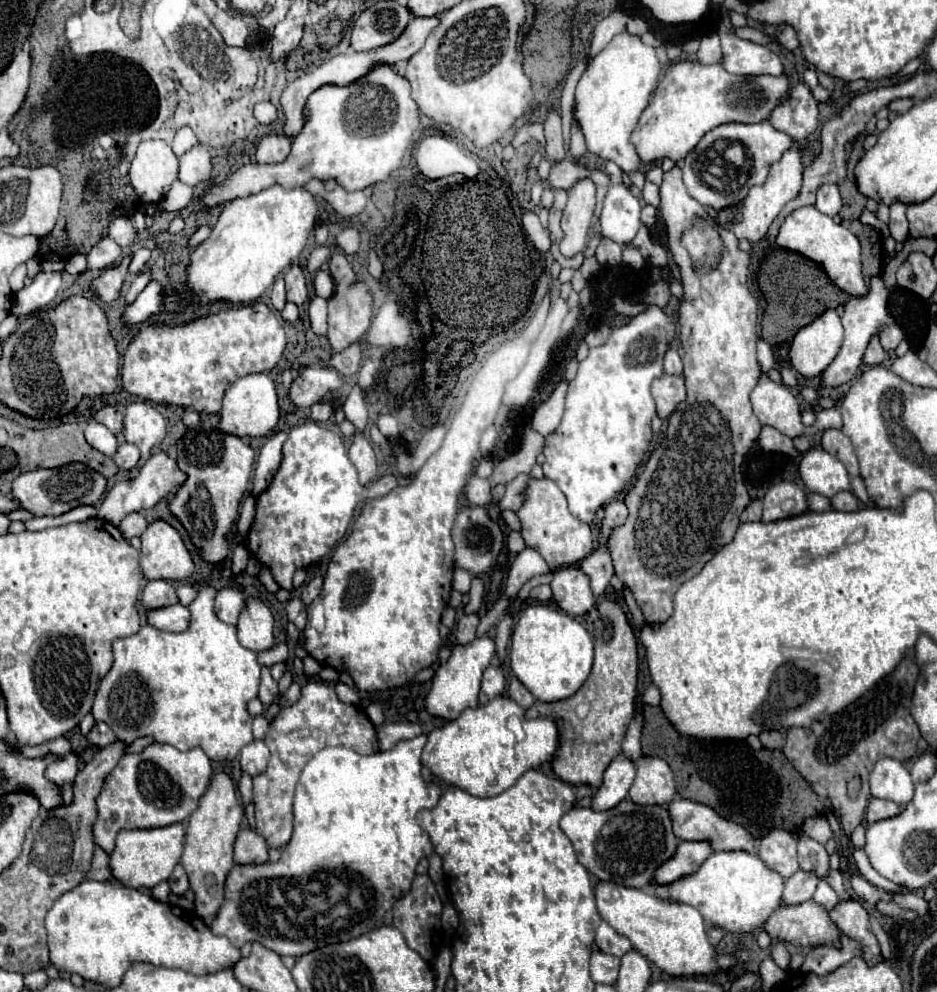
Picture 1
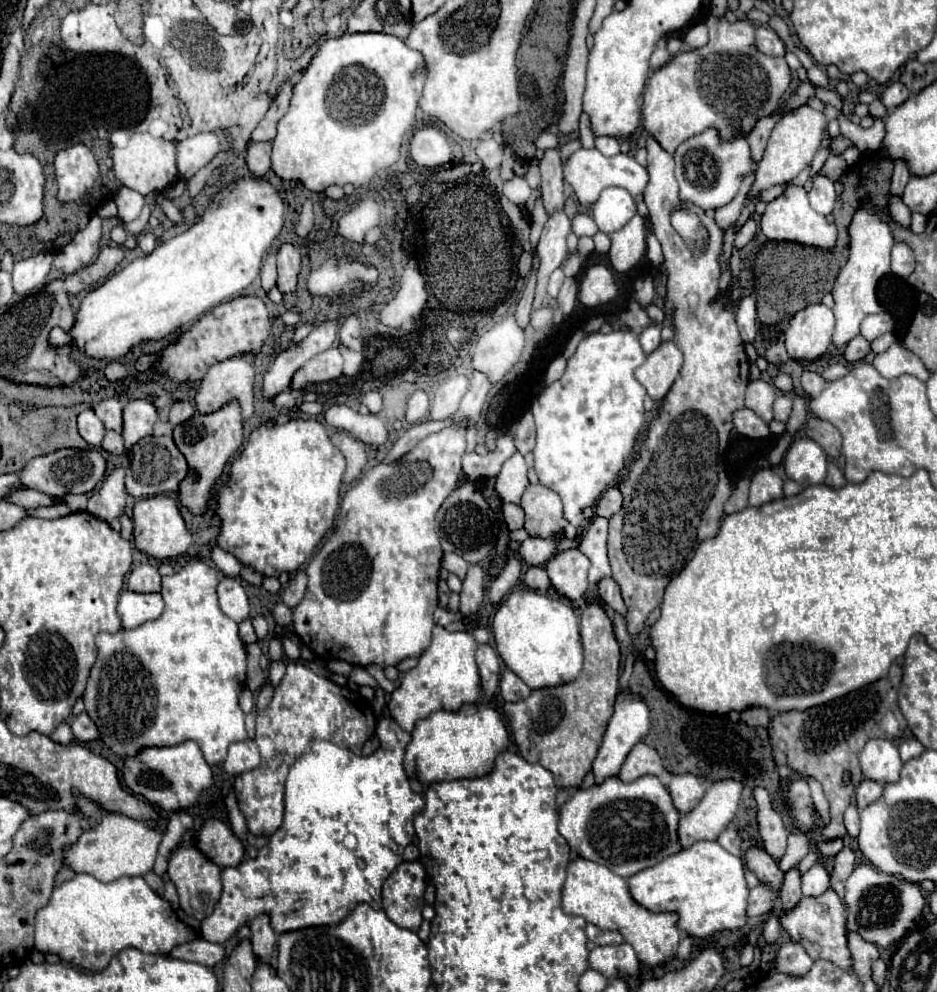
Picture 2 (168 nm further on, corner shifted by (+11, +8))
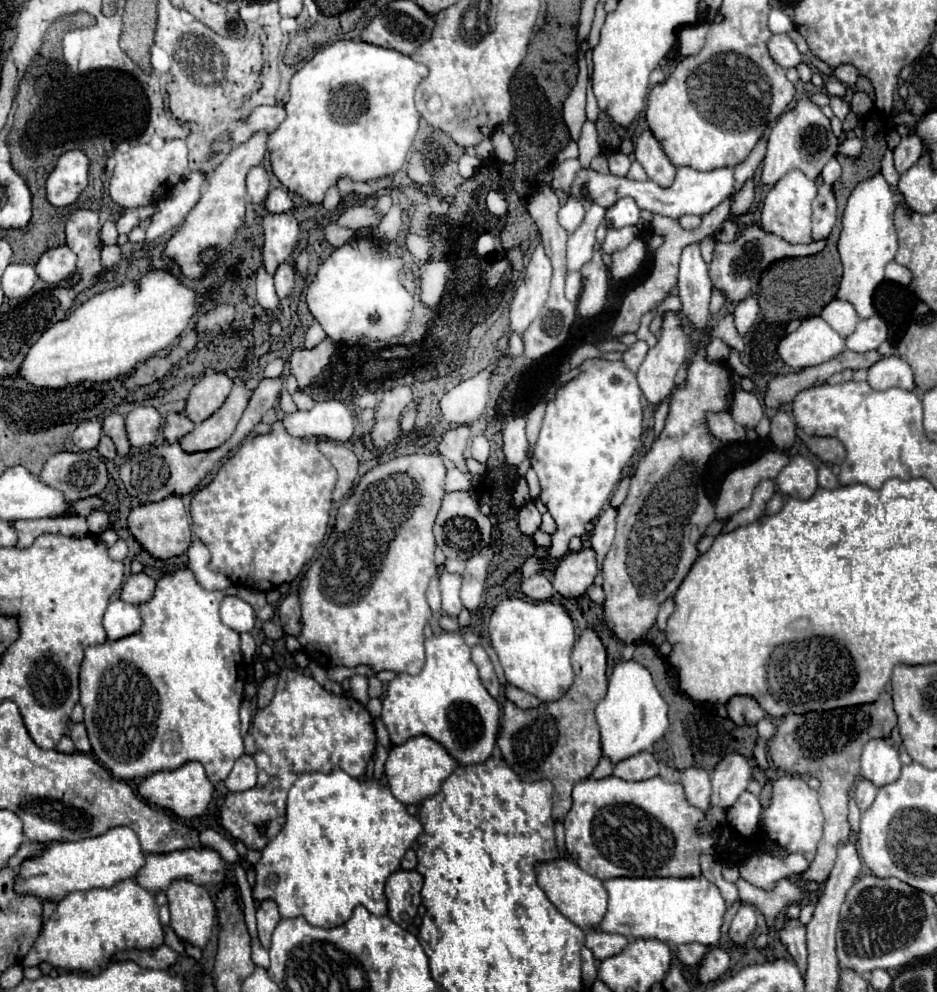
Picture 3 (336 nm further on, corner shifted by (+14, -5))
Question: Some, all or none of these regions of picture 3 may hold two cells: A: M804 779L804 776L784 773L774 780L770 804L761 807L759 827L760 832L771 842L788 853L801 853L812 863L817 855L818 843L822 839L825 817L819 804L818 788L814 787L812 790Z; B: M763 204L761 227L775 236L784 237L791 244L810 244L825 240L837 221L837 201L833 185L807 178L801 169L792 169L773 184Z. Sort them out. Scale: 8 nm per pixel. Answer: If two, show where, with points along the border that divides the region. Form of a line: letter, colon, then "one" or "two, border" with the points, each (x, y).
A: one
B: two, border (820, 183), (811, 204), (810, 237), (812, 240)

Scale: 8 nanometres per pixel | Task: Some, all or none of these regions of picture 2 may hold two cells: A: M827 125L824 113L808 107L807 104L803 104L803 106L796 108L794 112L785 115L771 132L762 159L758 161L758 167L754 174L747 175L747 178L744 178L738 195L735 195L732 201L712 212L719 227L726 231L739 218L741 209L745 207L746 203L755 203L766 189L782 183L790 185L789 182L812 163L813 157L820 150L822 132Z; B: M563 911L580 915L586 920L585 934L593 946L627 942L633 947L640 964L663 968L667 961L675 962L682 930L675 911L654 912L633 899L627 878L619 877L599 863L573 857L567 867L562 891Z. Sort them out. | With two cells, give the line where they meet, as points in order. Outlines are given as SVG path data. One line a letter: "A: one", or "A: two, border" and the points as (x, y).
A: two, border (754, 174), (752, 183), (745, 195), (747, 202)
B: two, border (586, 922), (592, 922), (600, 928), (616, 930), (624, 941)

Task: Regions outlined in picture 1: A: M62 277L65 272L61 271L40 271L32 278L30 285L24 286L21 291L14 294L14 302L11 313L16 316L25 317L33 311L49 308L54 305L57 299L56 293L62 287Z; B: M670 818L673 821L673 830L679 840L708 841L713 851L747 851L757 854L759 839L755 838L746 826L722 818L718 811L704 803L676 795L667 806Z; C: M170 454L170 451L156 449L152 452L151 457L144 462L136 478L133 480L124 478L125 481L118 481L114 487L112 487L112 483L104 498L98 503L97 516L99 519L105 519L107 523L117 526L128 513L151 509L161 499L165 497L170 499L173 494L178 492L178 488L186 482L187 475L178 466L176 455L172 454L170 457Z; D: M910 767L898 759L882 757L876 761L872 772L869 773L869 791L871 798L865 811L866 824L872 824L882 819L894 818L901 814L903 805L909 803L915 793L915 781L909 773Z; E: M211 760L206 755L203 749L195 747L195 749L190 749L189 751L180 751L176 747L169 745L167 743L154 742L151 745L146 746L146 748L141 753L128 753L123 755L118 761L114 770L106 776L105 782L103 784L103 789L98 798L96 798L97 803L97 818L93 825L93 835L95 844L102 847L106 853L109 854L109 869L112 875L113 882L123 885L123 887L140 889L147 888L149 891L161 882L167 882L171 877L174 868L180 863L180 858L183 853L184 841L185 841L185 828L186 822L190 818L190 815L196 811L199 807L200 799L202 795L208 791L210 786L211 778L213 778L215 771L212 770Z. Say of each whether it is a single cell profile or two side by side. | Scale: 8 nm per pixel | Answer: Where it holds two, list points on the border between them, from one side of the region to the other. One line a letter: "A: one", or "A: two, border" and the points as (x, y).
A: one
B: one
C: one
D: two, border (871, 798), (886, 798), (902, 806)
E: two, border (183, 824), (173, 822), (164, 826), (121, 829), (115, 835), (114, 845), (109, 853)

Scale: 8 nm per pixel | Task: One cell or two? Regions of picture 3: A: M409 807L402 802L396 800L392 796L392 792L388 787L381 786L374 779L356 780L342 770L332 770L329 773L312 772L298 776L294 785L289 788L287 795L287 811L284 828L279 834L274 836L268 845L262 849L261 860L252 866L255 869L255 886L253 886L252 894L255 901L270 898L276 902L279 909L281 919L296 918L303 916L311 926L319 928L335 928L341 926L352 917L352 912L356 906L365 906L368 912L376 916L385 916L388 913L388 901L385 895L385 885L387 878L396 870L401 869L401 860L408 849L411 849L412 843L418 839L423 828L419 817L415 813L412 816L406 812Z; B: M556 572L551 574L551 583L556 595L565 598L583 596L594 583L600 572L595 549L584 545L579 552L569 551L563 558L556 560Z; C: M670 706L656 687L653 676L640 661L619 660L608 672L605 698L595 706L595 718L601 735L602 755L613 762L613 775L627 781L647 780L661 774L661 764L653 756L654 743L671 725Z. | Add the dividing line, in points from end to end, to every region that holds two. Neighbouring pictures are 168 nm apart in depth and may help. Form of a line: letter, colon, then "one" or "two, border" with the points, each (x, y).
A: one
B: one
C: two, border (651, 751), (638, 751), (621, 759), (614, 765)

